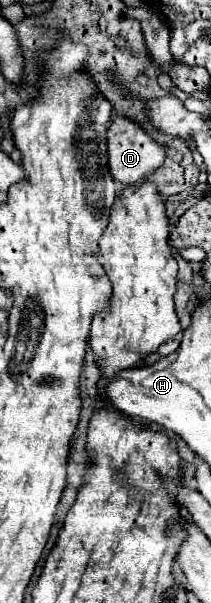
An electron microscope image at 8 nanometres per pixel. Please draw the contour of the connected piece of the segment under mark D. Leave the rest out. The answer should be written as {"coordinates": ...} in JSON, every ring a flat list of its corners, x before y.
{"coordinates":[[119,114,111,122,107,132,107,156,113,178,121,184,135,184,145,180,153,170,157,170,163,164,167,156,167,146,155,142,139,122,133,122,133,118]]}

